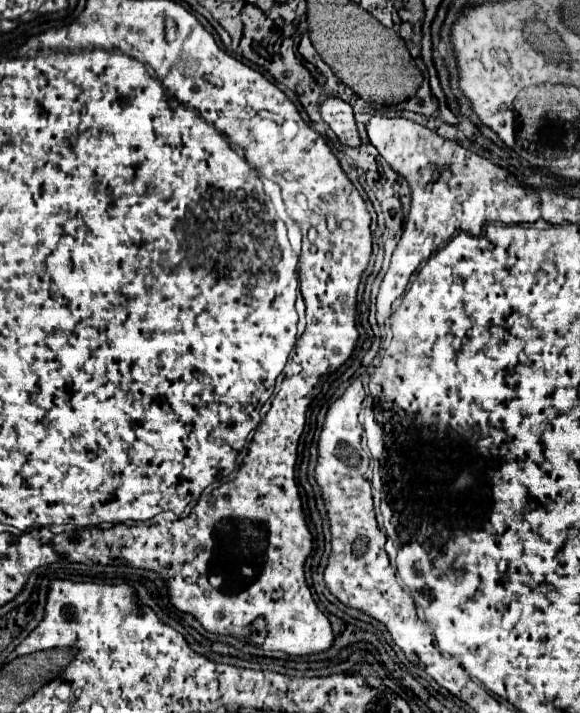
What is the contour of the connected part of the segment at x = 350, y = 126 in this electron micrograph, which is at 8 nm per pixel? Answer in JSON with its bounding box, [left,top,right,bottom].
[320,99,360,147]

